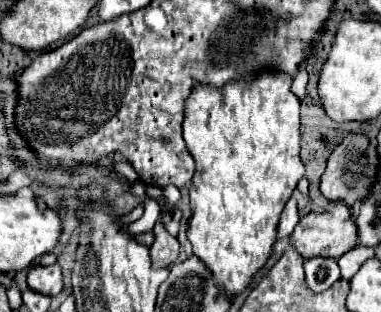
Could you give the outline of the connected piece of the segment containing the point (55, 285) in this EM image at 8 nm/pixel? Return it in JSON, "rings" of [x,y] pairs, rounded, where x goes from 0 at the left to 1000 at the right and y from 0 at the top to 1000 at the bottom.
{"rings":[[[139,846],[139,853],[92,853],[87,865],[76,865],[71,885],[71,917],[81,929],[97,929],[108,942],[123,949],[144,949],[160,936],[165,923],[165,885],[160,885],[160,853]]]}

